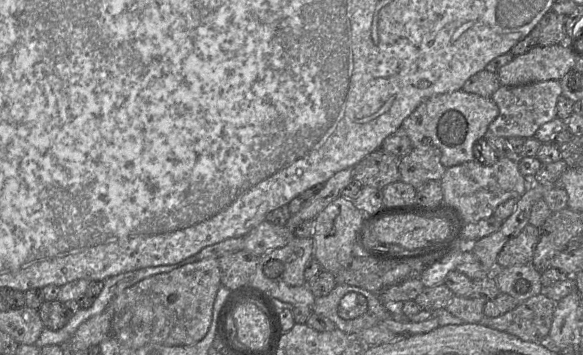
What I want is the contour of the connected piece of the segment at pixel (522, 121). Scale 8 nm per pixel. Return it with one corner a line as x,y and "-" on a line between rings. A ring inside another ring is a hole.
547,80
520,86
500,86
490,97
499,108
499,115
488,127
489,134
498,137
534,137
537,130
545,123
557,117
556,105
562,95
560,81

